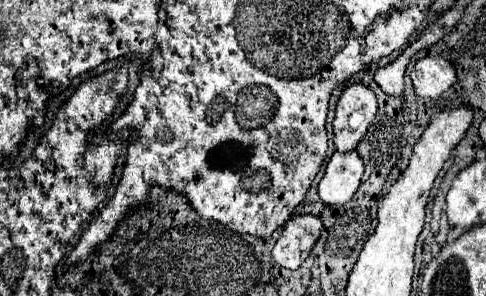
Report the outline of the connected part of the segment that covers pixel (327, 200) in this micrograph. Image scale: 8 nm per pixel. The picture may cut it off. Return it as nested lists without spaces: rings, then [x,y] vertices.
[[[335,152],[325,168],[325,174],[319,182],[319,198],[325,206],[347,204],[359,188],[363,176],[363,160],[357,152],[339,154]]]

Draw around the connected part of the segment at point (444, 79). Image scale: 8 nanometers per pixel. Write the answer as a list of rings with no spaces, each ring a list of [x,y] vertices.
[[[427,56],[413,66],[411,82],[417,96],[437,100],[457,82],[457,74],[449,60]]]

